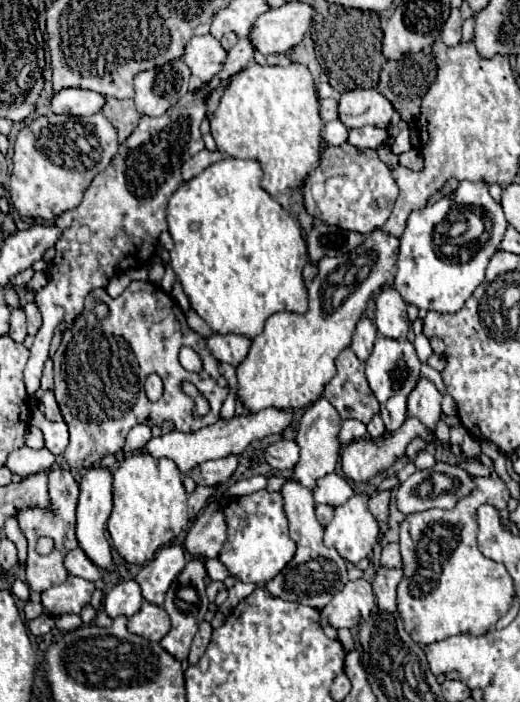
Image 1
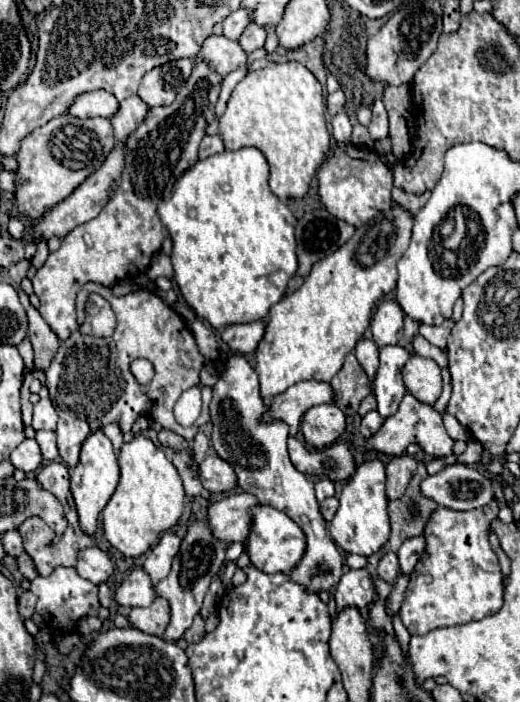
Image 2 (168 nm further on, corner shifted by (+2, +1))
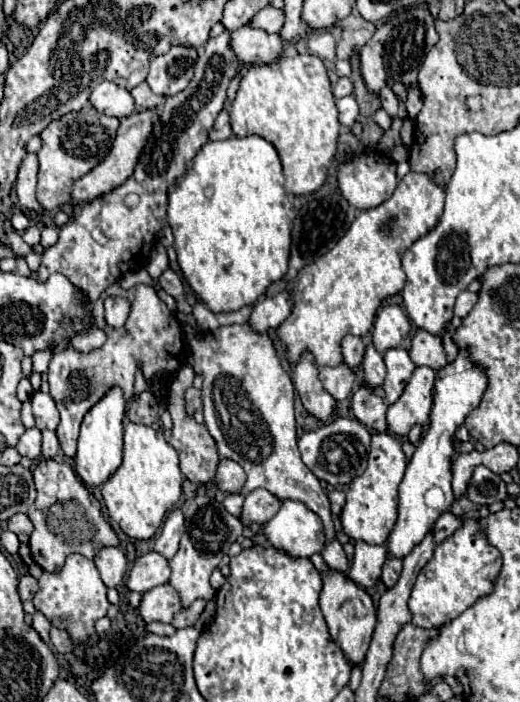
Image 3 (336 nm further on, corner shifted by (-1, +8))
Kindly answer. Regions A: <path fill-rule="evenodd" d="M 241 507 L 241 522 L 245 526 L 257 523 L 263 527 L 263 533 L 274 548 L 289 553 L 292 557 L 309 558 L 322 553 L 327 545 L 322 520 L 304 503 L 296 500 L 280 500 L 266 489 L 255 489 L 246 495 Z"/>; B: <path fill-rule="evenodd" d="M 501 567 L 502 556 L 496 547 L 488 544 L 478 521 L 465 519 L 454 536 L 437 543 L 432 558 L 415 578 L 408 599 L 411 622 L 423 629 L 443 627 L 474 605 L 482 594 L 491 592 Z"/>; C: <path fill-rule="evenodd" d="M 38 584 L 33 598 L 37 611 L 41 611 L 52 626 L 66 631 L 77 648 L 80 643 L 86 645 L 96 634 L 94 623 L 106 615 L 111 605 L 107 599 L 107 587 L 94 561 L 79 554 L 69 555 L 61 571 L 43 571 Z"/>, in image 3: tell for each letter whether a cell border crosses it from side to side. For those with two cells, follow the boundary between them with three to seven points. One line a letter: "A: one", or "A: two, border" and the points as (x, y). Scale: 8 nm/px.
A: two, border (283, 500), (278, 510), (263, 526)
B: one
C: one

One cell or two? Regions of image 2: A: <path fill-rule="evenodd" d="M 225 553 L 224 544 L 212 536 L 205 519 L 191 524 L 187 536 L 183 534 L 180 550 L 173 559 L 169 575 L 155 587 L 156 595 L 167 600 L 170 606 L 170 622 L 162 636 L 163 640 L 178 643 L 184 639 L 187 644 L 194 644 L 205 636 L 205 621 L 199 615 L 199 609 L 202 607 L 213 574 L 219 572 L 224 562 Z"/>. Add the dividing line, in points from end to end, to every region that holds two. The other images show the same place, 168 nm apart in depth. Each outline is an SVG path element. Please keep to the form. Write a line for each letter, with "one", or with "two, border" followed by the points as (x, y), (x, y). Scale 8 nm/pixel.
A: two, border (198, 615), (192, 620), (190, 626), (182, 635), (183, 638)

